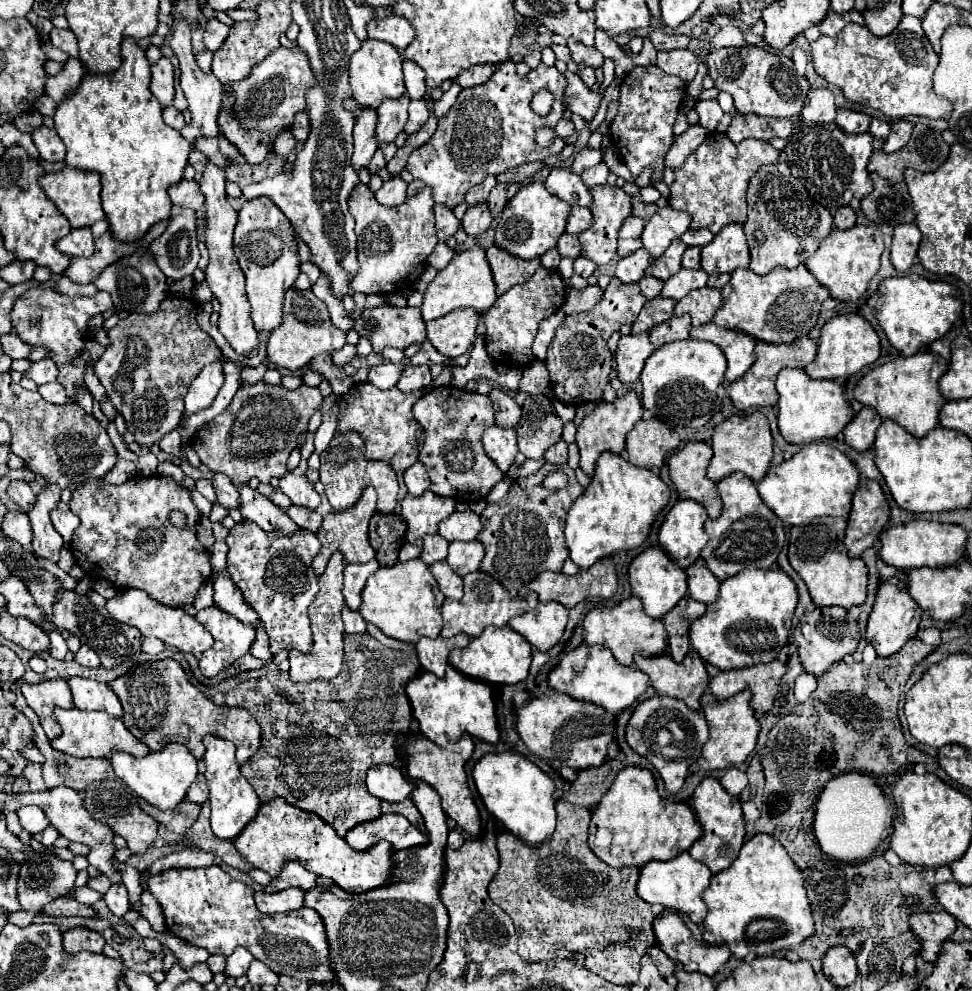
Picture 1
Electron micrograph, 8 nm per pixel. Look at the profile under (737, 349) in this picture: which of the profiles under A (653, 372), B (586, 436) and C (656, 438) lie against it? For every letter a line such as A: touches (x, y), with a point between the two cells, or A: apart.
A: touches (719, 348)
B: apart
C: apart

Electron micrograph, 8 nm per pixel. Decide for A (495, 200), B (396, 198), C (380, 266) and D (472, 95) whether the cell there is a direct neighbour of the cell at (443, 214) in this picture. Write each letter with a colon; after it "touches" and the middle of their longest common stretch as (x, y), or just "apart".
A: apart
B: apart
C: touches (434, 223)
D: touches (444, 204)

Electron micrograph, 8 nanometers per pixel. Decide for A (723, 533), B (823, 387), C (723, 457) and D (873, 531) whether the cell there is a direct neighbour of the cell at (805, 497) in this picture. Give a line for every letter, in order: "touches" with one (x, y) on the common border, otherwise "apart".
A: touches (769, 507)
B: touches (812, 441)
C: touches (764, 474)
D: touches (852, 497)

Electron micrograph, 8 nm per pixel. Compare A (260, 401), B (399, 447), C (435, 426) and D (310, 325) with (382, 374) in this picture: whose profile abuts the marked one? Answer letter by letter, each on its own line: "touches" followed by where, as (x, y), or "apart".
A: apart
B: touches (380, 388)
C: apart
D: apart

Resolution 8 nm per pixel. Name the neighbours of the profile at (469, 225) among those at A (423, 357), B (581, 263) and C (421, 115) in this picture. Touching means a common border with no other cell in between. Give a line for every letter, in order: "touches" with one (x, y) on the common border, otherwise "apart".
A: apart
B: apart
C: apart

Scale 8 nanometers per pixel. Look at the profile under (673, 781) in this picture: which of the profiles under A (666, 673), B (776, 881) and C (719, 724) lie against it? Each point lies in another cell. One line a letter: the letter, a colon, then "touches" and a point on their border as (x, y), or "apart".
A: touches (679, 699)
B: apart
C: touches (708, 735)

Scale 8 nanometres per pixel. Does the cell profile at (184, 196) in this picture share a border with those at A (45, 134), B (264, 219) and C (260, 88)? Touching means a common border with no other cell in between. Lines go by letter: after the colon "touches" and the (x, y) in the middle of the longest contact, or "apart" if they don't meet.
A: apart
B: apart
C: apart

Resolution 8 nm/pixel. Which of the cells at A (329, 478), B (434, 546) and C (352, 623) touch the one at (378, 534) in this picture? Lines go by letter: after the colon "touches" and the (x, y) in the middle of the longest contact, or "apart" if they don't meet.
A: touches (385, 512)
B: apart
C: apart

